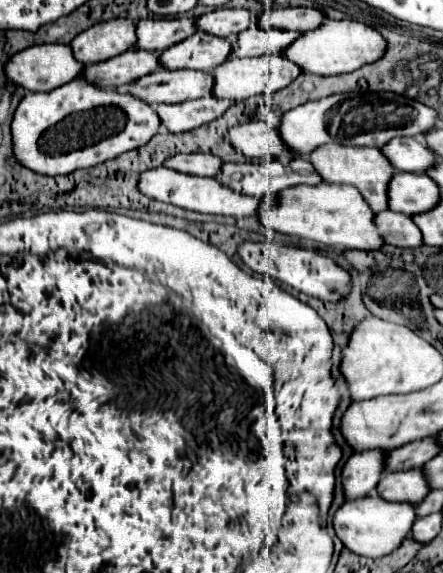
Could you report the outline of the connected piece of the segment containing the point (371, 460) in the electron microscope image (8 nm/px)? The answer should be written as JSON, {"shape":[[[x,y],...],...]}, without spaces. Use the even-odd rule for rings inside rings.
{"shape":[[[372,449],[364,453],[354,453],[344,469],[342,469],[342,489],[344,497],[358,499],[358,497],[372,497],[376,493],[376,485],[380,473],[384,471],[384,451]]]}

